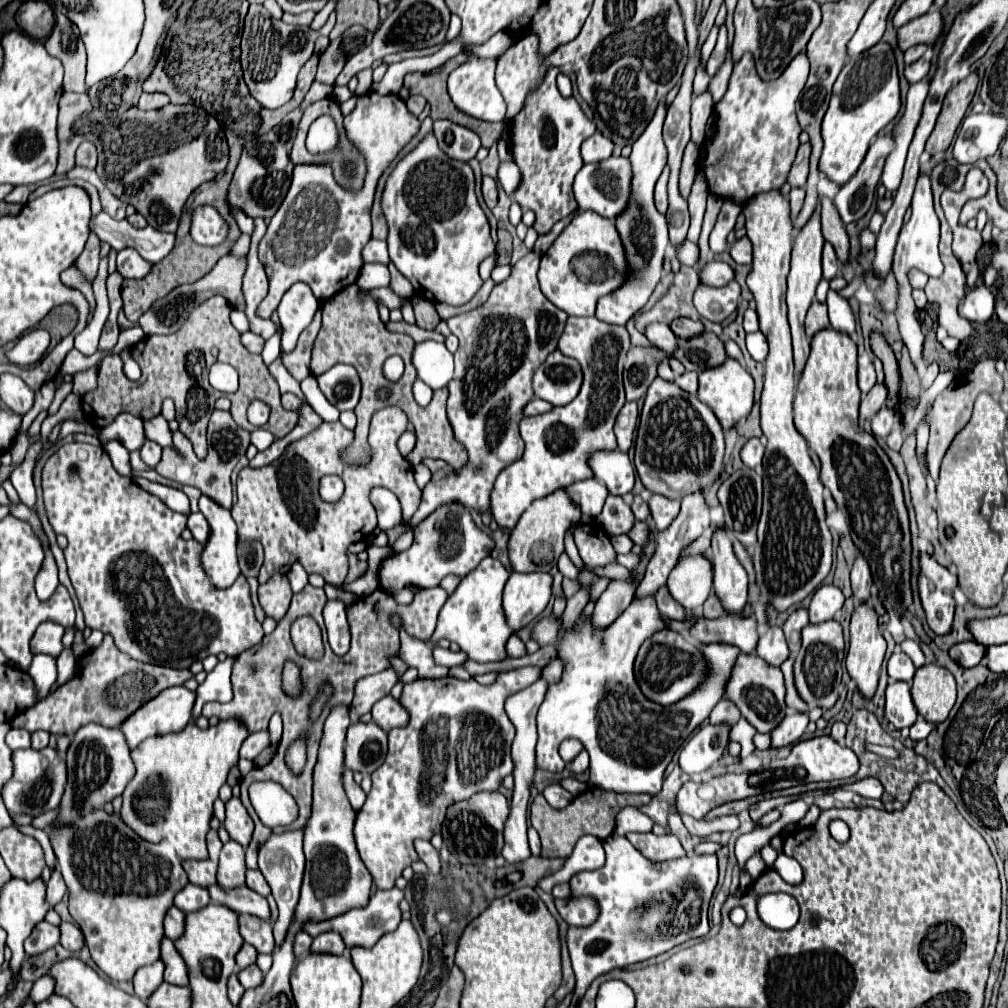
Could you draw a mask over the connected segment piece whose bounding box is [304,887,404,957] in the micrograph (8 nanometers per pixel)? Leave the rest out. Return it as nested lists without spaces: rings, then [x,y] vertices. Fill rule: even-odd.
[[[392,887],[388,891],[376,891],[366,907],[350,909],[350,911],[334,917],[334,919],[328,919],[328,921],[306,923],[304,931],[310,933],[312,937],[318,937],[320,933],[326,933],[328,929],[340,933],[340,937],[344,937],[344,943],[346,943],[346,955],[350,957],[350,951],[354,947],[370,949],[372,945],[376,945],[376,941],[378,941],[380,935],[384,935],[386,931],[394,931],[396,929],[396,925],[402,921],[402,911],[400,911],[400,901],[402,899],[404,899],[404,893],[398,887]]]

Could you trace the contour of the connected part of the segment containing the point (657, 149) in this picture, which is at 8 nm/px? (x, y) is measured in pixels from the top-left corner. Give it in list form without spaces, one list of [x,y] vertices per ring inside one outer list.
[[[660,101],[646,131],[638,137],[638,141],[632,147],[632,155],[630,155],[632,171],[634,171],[632,201],[630,201],[628,209],[616,219],[616,227],[622,237],[628,265],[630,265],[628,281],[618,291],[602,297],[598,301],[598,309],[596,309],[596,317],[610,325],[626,325],[646,305],[648,297],[652,295],[656,283],[662,277],[662,261],[664,261],[664,253],[666,253],[666,247],[670,241],[668,241],[668,221],[654,207],[654,185],[656,185],[662,169],[666,167],[666,159],[668,159],[668,151],[666,151],[666,145],[662,139],[662,125],[666,119],[666,109],[668,109],[666,101]]]

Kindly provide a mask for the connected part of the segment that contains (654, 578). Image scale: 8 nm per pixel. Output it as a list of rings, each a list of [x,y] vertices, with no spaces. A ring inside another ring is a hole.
[[[692,493],[692,495],[684,497],[684,499],[682,499],[680,515],[678,515],[678,517],[672,521],[672,525],[670,525],[666,531],[662,531],[662,533],[658,535],[658,539],[656,539],[656,553],[654,553],[652,559],[648,561],[646,575],[644,575],[642,583],[640,583],[638,589],[636,589],[636,599],[638,599],[638,597],[656,595],[656,591],[666,585],[666,579],[668,579],[670,571],[674,569],[682,547],[688,545],[690,541],[694,541],[696,537],[700,537],[700,535],[708,529],[708,525],[710,525],[710,509],[706,507],[702,493]]]

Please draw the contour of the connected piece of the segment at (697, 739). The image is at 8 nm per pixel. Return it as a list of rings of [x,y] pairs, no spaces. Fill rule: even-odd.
[[[702,725],[686,741],[680,753],[680,769],[688,775],[704,773],[714,761],[722,757],[728,745],[730,729],[726,725]]]

